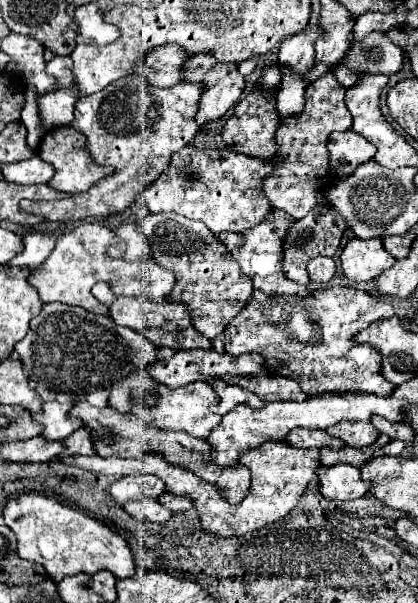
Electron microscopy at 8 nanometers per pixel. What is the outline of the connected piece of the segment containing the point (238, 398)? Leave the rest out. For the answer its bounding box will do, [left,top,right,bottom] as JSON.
[209,377,263,415]

